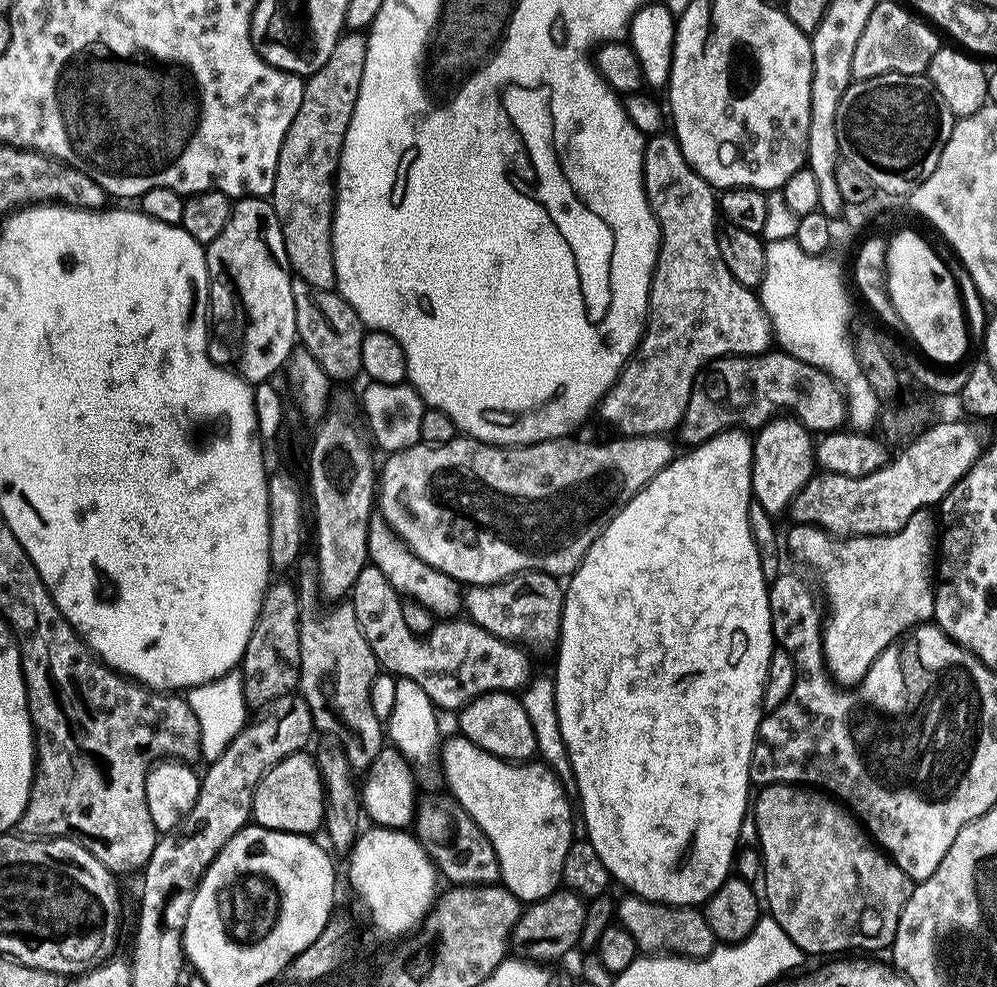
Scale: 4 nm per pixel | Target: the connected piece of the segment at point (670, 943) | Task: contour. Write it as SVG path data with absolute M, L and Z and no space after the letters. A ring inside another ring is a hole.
M628 894L625 897L625 900L622 902L620 900L618 904L618 920L626 930L630 930L630 934L634 934L634 942L641 953L667 954L689 958L703 958L711 954L714 947L714 937L703 911L692 906L659 904L656 900L643 900L641 896L635 894Z

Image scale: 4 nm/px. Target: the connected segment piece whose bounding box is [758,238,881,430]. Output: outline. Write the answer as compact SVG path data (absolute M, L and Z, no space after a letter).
M795 238L789 240L767 241L764 253L766 254L766 274L764 275L764 281L760 283L758 295L760 298L760 303L764 305L764 311L768 313L772 321L775 341L779 344L779 347L783 349L785 353L787 353L787 355L796 356L802 362L806 362L810 366L821 368L823 372L827 372L828 375L831 376L832 379L840 385L846 397L846 403L848 405L848 420L850 421L851 427L856 430L871 429L871 424L873 427L873 425L877 423L878 413L881 411L881 397L870 386L870 382L866 382L866 374L862 374L862 366L858 366L856 349L854 347L853 341L850 339L850 332L848 336L848 292L846 289L844 289L844 280L842 277L840 277L839 270L836 269L830 261L826 260L827 258L821 258L819 255L812 255L807 253L806 250L802 250L802 246L798 244Z

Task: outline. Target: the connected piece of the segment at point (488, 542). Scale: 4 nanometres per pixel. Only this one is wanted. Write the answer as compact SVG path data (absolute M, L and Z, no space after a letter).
M457 434L450 442L445 444L425 444L423 442L410 446L401 452L393 452L382 464L382 471L378 476L378 512L384 515L383 523L399 537L401 543L426 562L431 568L437 568L446 576L451 576L456 582L467 586L469 584L495 584L516 576L519 572L548 572L557 578L567 577L575 572L582 562L586 550L598 539L600 531L616 517L616 513L623 504L630 502L634 494L638 494L648 483L671 464L678 455L678 449L668 441L664 434L655 436L626 436L621 435L620 440L608 440L605 444L587 444L577 438L561 438L558 440L543 440L537 444L521 444L519 446L501 446L487 444L481 440L474 440L470 436Z

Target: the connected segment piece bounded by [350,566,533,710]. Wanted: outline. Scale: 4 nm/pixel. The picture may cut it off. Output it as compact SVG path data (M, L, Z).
M371 566L360 571L350 593L358 626L370 642L370 650L374 650L377 665L399 679L418 682L437 709L459 710L487 692L515 693L529 683L532 664L519 643L482 630L467 618L441 619L424 635L412 632L402 619L401 599L394 586L386 582L386 574Z

